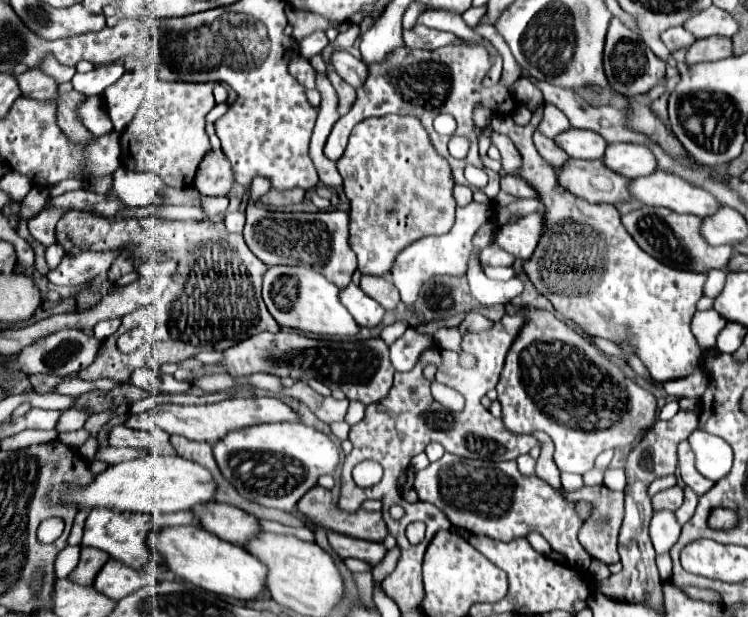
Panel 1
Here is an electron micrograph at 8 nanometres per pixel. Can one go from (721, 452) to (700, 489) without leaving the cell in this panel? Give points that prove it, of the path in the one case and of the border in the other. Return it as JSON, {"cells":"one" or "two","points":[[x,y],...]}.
{"cells":"two","points":[[687,440],[694,453],[694,464],[697,471],[714,484]]}

